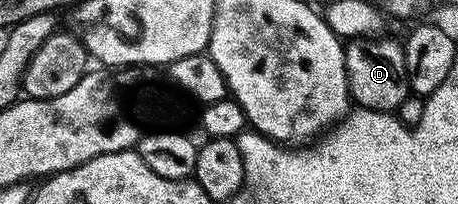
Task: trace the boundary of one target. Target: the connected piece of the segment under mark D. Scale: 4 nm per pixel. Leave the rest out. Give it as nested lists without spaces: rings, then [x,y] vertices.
[[[386,36],[358,37],[345,46],[345,67],[352,101],[363,110],[395,112],[409,98],[409,77],[405,67],[405,48]]]

